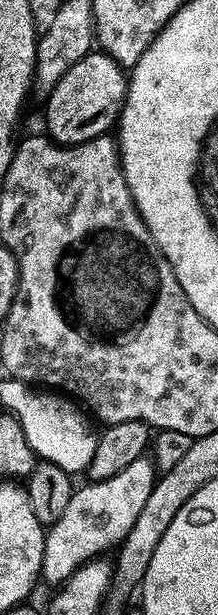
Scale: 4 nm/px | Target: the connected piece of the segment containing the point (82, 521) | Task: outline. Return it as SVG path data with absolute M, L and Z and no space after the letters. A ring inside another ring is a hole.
M144 456L133 460L122 472L109 476L109 480L88 481L87 486L76 489L71 495L65 513L57 524L46 531L44 540L44 559L41 560L41 578L51 588L63 585L77 568L86 562L94 562L106 550L114 551L129 536L143 505L153 493L157 467L150 457Z

